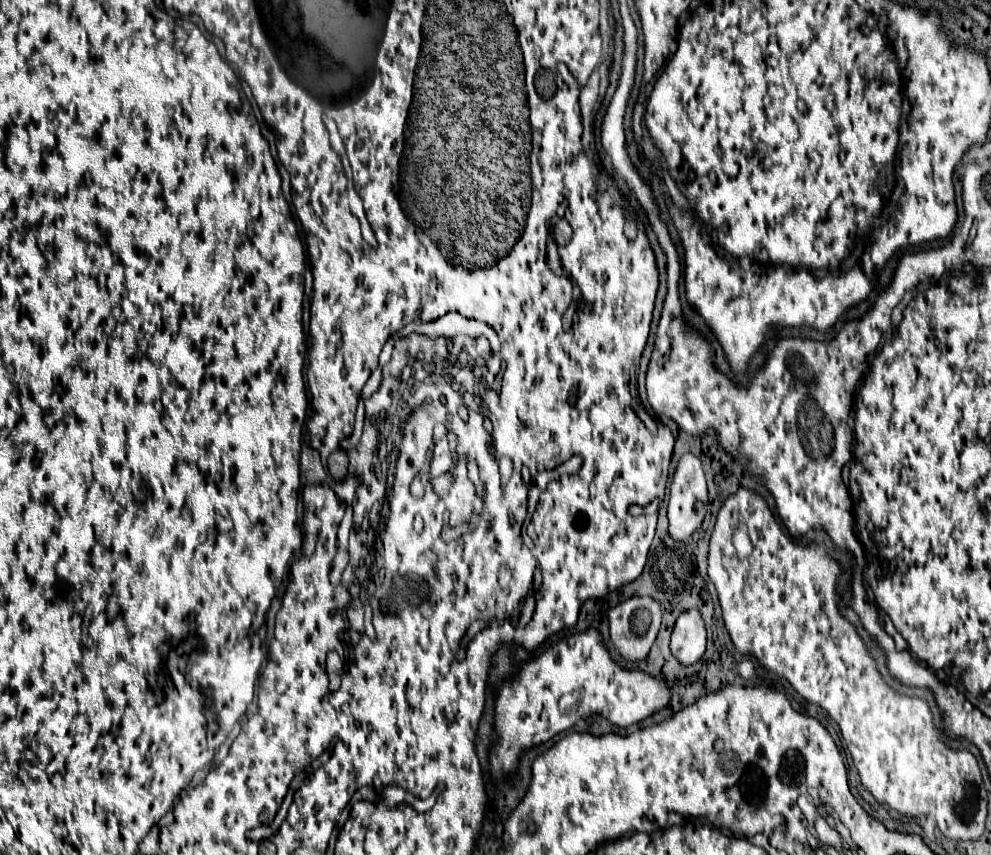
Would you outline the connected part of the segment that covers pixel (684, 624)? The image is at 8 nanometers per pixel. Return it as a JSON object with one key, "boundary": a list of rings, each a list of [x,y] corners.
{"boundary":[[[692,607],[678,615],[672,627],[670,649],[682,665],[692,665],[702,659],[706,651],[706,629],[698,609]]]}

